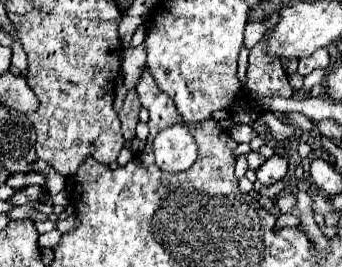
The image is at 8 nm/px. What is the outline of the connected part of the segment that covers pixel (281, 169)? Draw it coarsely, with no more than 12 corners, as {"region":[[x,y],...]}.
{"region":[[283,156],[269,158],[257,170],[265,186],[279,182],[287,174]]}

